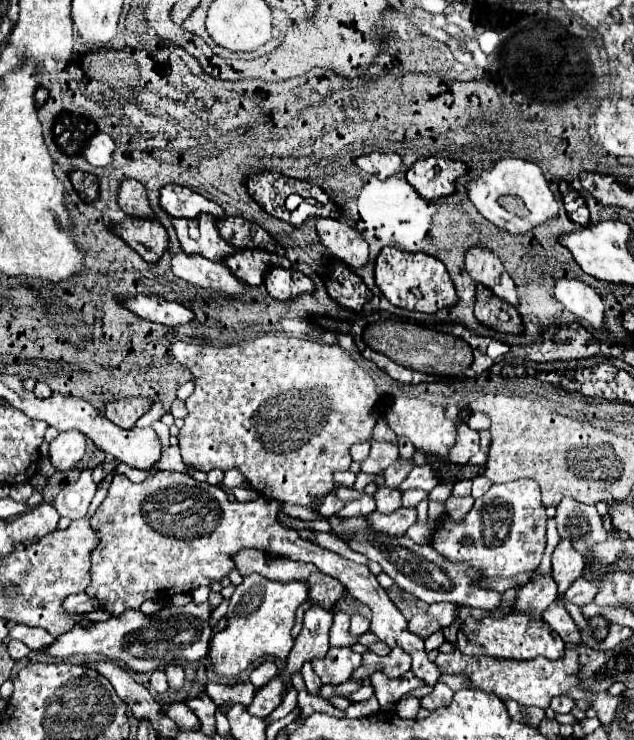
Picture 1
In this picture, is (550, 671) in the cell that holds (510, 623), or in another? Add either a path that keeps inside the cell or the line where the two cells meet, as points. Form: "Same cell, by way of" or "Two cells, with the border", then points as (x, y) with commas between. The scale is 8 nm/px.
Two cells, with the border (485, 655), (495, 658), (508, 658), (512, 661), (531, 661), (533, 658), (542, 656), (555, 661), (564, 656), (564, 649), (566, 649)

